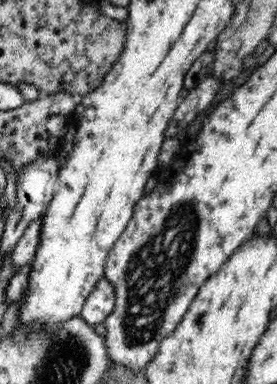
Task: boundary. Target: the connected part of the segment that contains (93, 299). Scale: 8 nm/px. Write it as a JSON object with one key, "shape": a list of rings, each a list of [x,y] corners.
{"shape":[[[105,275],[102,276],[94,289],[86,297],[81,309],[81,316],[90,325],[98,325],[104,323],[106,317],[114,311],[116,305],[116,295],[114,284],[110,283],[110,279]]]}

